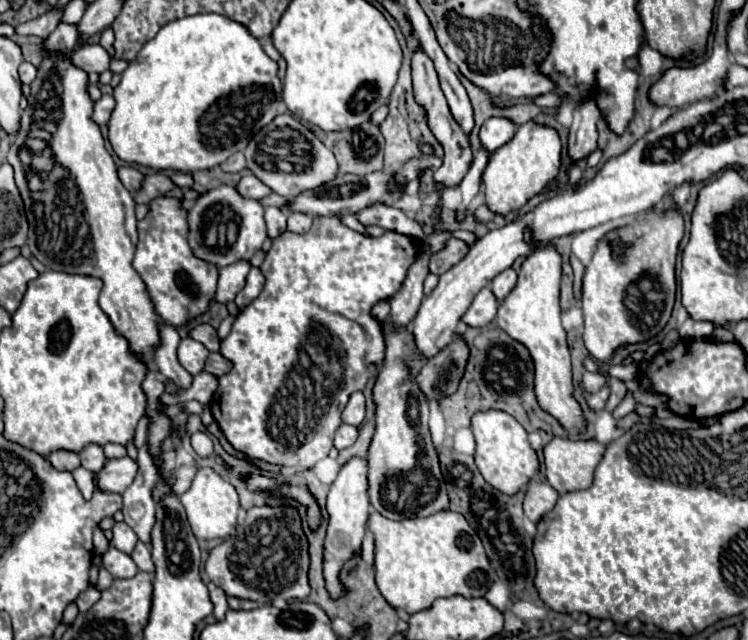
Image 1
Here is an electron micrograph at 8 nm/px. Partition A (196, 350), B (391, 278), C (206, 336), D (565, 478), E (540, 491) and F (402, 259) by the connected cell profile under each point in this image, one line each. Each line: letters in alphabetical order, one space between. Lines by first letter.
A
B F
C
D
E

